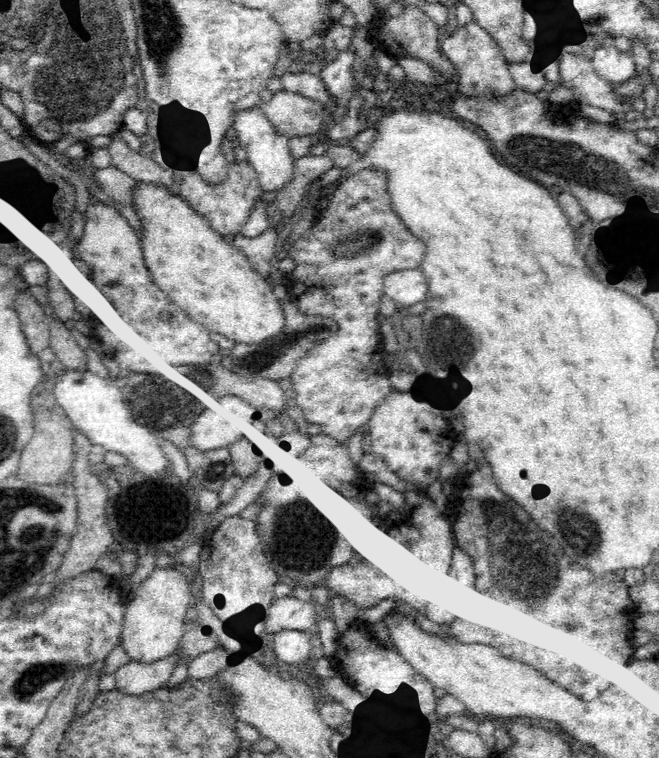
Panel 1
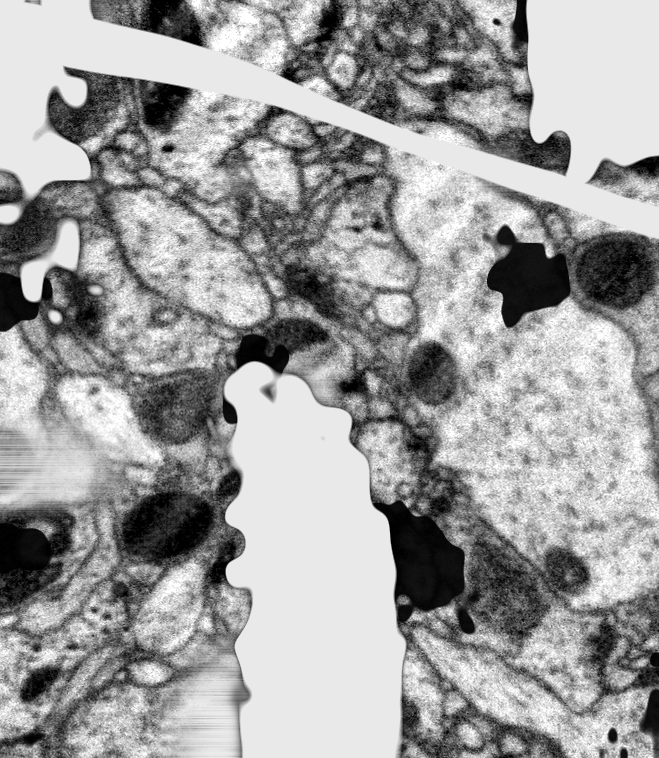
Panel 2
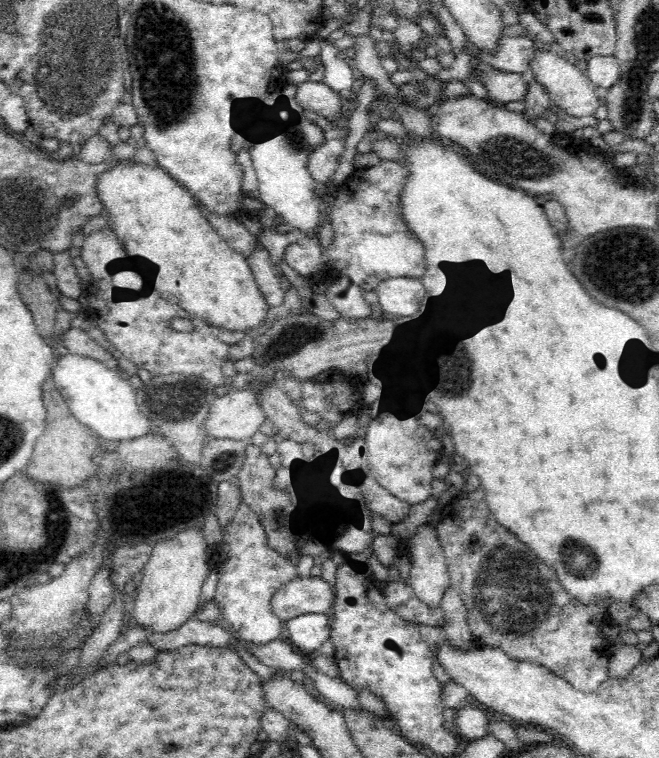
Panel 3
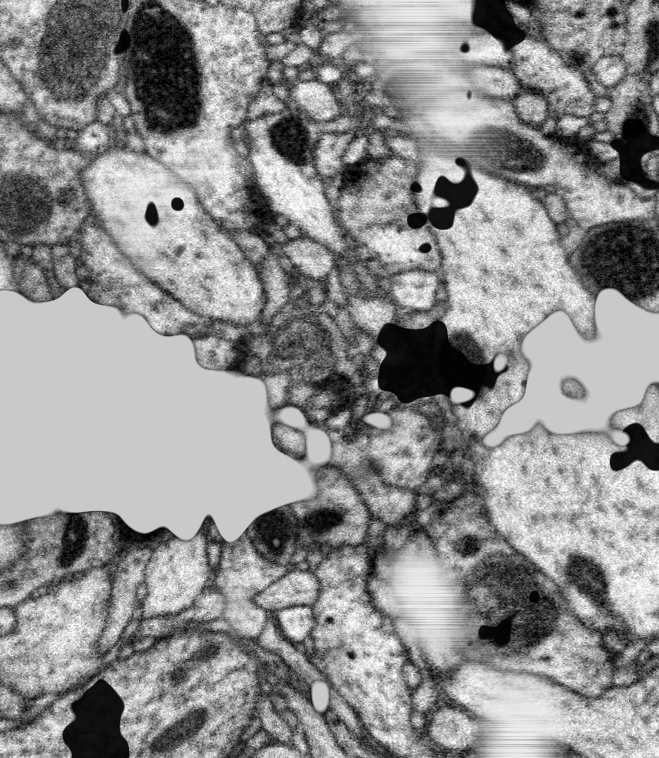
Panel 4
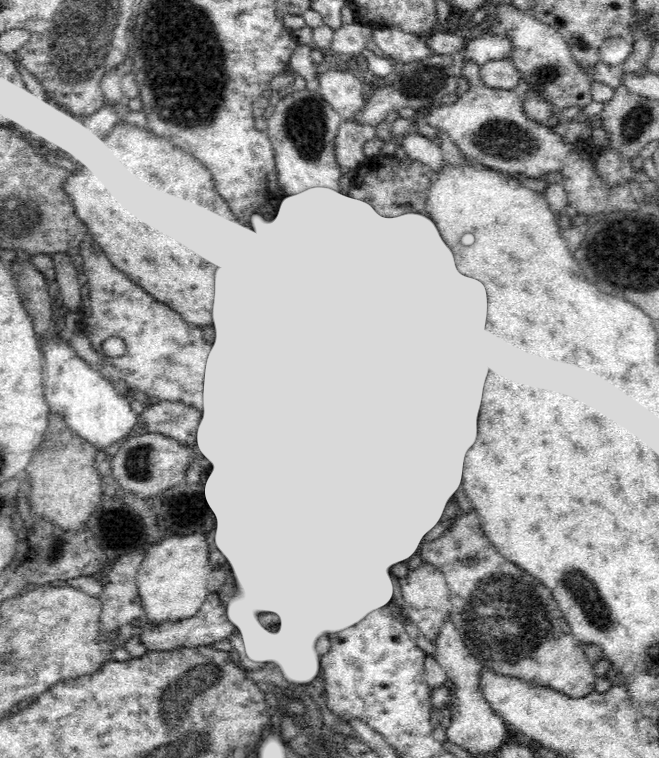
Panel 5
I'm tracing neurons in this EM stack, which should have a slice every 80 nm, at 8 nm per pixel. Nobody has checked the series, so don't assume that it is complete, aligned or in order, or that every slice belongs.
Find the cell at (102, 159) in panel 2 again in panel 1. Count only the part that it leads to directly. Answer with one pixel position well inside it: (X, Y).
(138, 167)

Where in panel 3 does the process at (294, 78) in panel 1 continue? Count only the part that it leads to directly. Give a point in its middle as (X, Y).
(316, 97)

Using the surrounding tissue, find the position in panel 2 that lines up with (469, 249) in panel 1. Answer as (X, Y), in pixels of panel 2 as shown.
(455, 276)

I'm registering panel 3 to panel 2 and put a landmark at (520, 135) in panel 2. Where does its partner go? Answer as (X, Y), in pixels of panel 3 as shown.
(510, 146)

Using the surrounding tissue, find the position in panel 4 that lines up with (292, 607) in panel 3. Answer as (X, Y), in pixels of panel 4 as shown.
(279, 601)

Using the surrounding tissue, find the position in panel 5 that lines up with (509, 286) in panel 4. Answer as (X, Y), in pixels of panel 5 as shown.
(508, 280)

